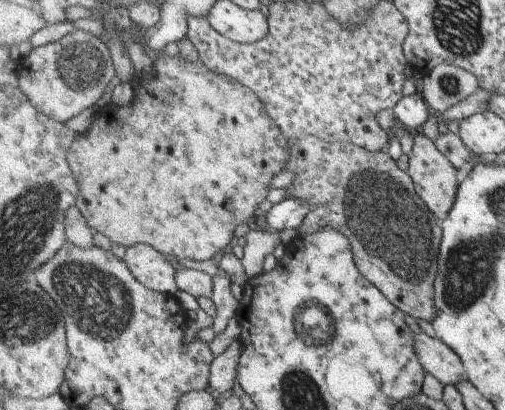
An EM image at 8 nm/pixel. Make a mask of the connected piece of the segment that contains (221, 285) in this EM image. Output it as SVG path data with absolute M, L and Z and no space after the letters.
M219 272L217 276L214 276L214 293L212 299L217 306L217 316L214 318L214 332L215 334L221 334L227 330L227 324L234 315L238 315L241 309L241 303L231 288L233 283L224 272Z

